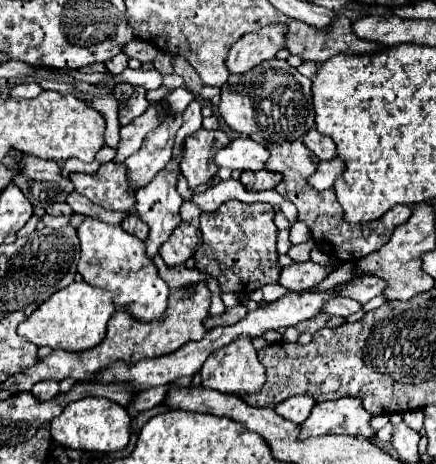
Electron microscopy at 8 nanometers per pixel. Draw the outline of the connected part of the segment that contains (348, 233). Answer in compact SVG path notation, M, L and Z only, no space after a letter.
M293 140L293 142L285 142L285 144L275 144L275 146L269 146L269 150L271 150L271 156L269 156L265 168L283 174L283 180L275 186L275 190L279 194L283 194L285 198L289 198L297 206L299 220L303 220L307 224L315 244L331 260L353 262L361 256L367 256L367 254L379 250L389 240L393 230L411 216L411 208L399 204L399 206L393 206L389 212L385 212L385 216L381 216L369 224L349 224L343 218L341 204L337 202L333 188L318 191L309 186L307 178L317 170L317 158L305 148L303 142Z

